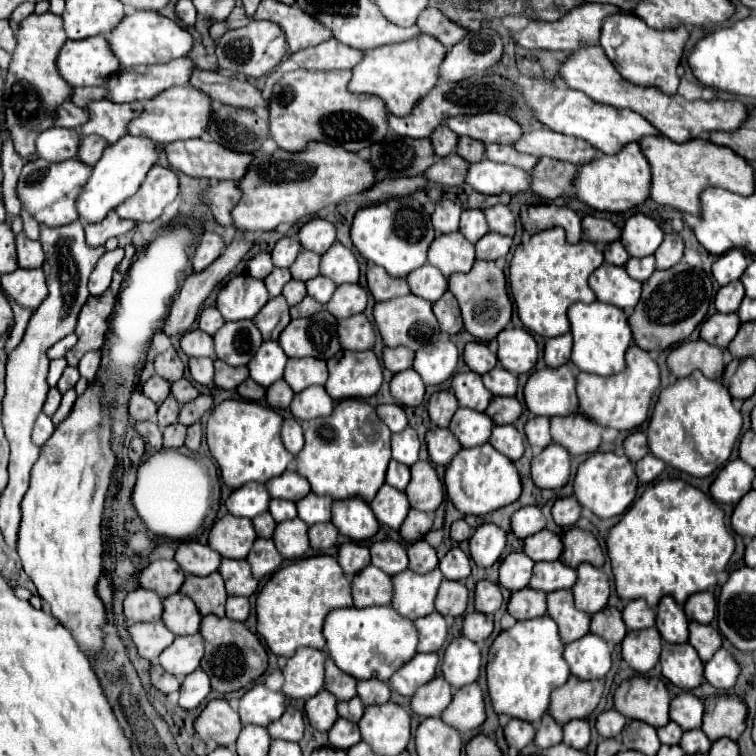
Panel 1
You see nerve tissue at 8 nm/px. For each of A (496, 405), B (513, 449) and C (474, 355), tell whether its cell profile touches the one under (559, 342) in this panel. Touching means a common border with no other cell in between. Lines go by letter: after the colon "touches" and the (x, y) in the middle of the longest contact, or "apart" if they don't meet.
A: apart
B: apart
C: apart

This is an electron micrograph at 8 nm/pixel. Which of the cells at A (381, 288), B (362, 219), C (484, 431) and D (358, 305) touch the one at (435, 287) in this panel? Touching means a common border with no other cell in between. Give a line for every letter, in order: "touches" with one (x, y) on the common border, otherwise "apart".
A: touches (408, 284)
B: touches (415, 269)
C: apart
D: apart

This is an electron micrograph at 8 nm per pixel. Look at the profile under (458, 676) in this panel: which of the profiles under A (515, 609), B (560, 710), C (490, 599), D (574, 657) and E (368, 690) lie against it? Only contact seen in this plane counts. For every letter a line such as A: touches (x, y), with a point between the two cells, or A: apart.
A: apart
B: apart
C: apart
D: apart
E: apart

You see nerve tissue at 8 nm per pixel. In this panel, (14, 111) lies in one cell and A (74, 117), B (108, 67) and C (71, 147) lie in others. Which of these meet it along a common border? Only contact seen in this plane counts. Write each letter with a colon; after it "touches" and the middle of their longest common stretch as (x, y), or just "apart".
A: touches (56, 109)
B: touches (57, 68)
C: touches (38, 135)

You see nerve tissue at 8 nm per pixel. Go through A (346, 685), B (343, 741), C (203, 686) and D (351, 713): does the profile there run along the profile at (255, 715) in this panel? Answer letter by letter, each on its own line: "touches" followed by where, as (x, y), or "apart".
A: apart
B: apart
C: apart
D: apart

